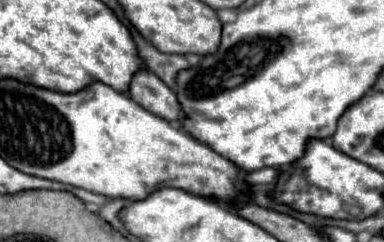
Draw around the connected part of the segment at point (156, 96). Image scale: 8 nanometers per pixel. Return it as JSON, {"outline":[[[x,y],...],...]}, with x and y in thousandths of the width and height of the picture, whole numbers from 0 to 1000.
{"outline":[[[380,277],[349,302],[333,393],[391,467],[432,500],[464,500],[464,409],[453,409],[453,376]]]}

